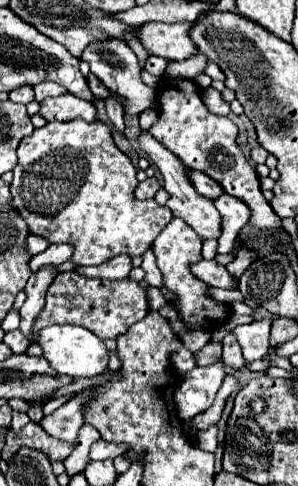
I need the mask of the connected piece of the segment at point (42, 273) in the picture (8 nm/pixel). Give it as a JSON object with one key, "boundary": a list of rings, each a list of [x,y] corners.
{"boundary":[[[45,266],[45,268],[39,268],[35,274],[31,274],[31,278],[27,280],[27,286],[25,286],[27,300],[21,308],[21,326],[19,326],[19,330],[25,334],[27,340],[31,340],[31,326],[39,316],[41,308],[45,306],[45,292],[57,274],[59,274],[57,266]]]}

